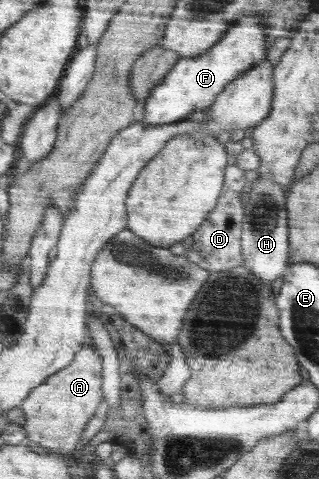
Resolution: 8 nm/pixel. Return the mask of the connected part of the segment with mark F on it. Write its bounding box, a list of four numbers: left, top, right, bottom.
[143,17,266,127]

